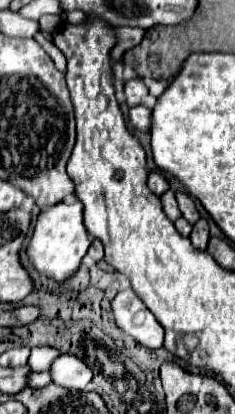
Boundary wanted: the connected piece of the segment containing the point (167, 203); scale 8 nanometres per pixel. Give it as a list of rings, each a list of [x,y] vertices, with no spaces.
[[[172,190],[164,192],[164,194],[160,196],[160,200],[162,200],[162,208],[164,208],[166,216],[168,216],[172,222],[182,216],[180,210],[178,210],[178,204],[176,204],[176,198],[174,198],[174,192],[172,192]]]

